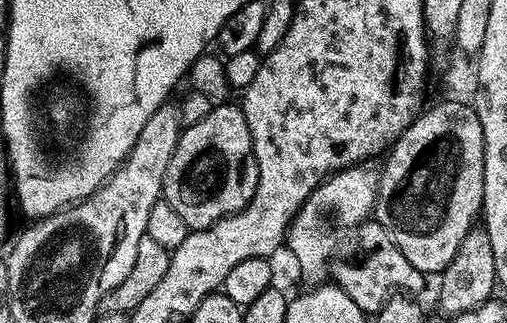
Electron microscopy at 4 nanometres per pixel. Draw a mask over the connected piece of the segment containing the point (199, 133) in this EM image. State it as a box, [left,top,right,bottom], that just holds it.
[162,102,258,230]

